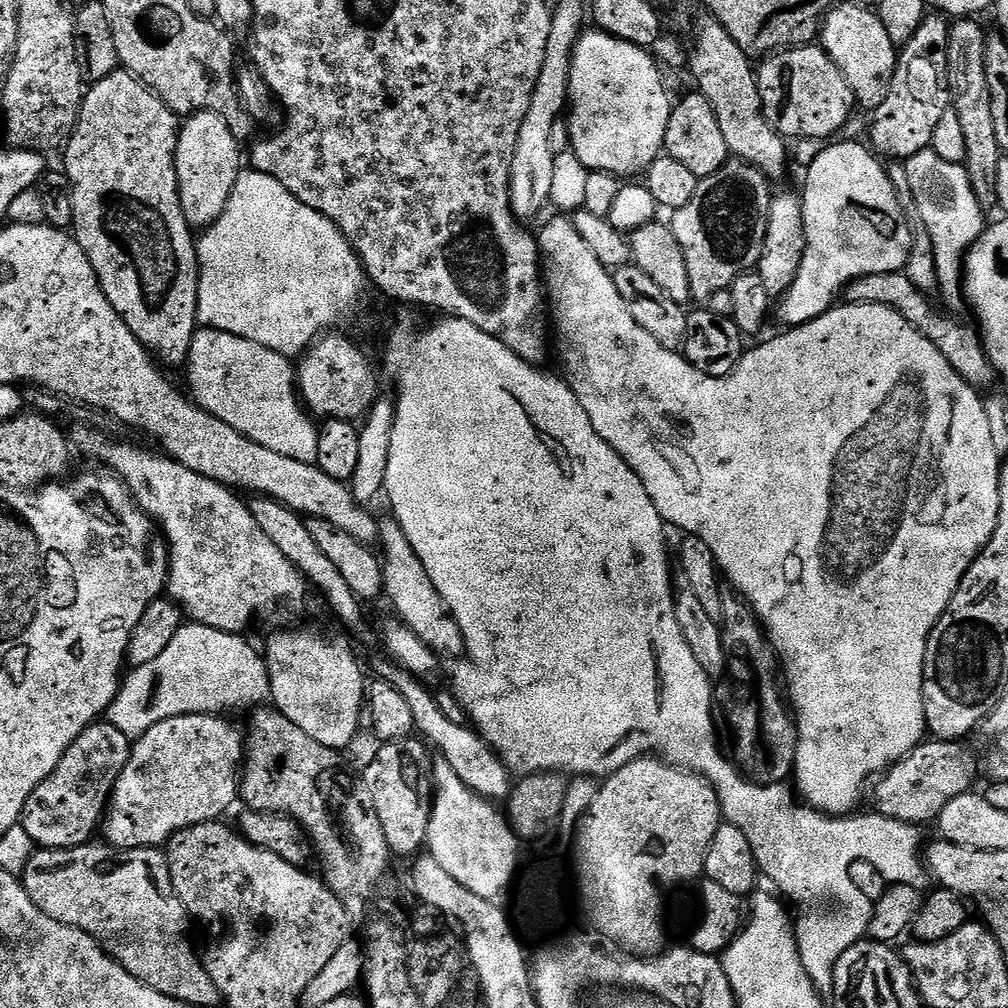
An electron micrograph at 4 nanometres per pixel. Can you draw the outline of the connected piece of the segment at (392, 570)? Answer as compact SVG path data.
M395 518L387 519L379 521L380 535L378 537L379 547L384 547L382 563L384 565L384 596L386 600L389 600L396 607L396 612L400 615L397 617L403 624L433 652L441 657L448 656L451 652L463 653L464 639L462 638L462 630L458 626L458 622L452 617L452 611L446 606L442 594L438 594L434 582L430 582L430 574L426 574L426 566L422 566L422 558L418 558L414 546L410 544L410 538L406 536L406 530L402 530L399 521Z

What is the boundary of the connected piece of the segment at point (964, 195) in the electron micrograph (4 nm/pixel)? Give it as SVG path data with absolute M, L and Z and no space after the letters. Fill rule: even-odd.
M925 150L910 160L910 175L915 181L916 212L920 215L919 223L926 229L932 239L932 249L936 259L938 270L938 282L940 283L939 295L944 296L948 304L952 304L962 296L962 281L964 279L964 261L968 255L969 248L980 239L980 235L986 227L985 209L981 208L978 198L972 189L972 183L968 177L968 169L963 163L955 164L940 158L933 150Z

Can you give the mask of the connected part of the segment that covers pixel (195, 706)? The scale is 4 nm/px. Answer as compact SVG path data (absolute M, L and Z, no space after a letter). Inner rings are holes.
M195 622L185 623L184 627L178 630L178 634L174 634L174 639L170 641L170 646L166 646L166 650L162 650L162 654L158 654L158 658L154 658L154 662L146 662L146 666L129 671L123 677L120 693L116 696L116 700L108 707L106 713L107 723L113 724L118 730L122 730L130 738L139 738L146 730L150 730L150 726L158 726L158 722L162 722L166 718L174 718L175 716L203 716L205 714L224 714L227 708L252 708L255 704L268 704L272 694L272 683L268 677L268 665L265 657L260 656L244 641L243 635L234 632L223 632L222 630L214 630L205 624L197 624Z

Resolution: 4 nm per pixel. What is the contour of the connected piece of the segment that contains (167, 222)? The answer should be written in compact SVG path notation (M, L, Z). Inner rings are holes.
M117 70L85 91L76 129L63 149L62 170L72 183L71 227L92 263L110 306L118 310L126 326L130 326L153 357L184 366L198 331L200 259L196 256L193 229L182 214L178 194L176 143L179 137L176 113L132 73Z

